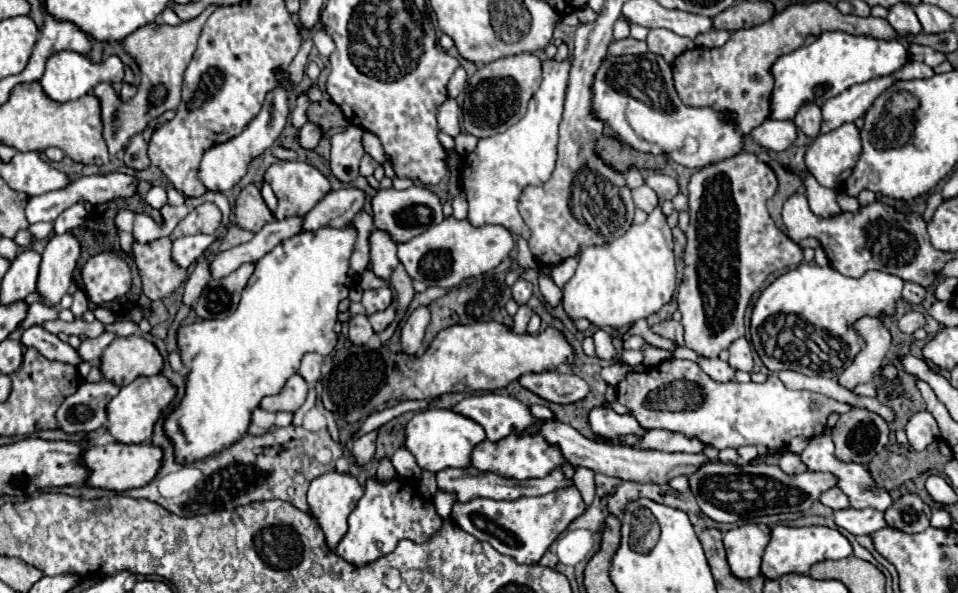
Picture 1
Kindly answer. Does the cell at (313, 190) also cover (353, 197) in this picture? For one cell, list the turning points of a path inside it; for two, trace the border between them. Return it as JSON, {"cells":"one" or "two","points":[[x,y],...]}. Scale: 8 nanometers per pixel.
{"cells":"two","points":[[303,217],[305,216],[305,214],[307,214],[307,212],[310,212],[325,196],[327,196],[327,194],[330,194],[332,191]]}

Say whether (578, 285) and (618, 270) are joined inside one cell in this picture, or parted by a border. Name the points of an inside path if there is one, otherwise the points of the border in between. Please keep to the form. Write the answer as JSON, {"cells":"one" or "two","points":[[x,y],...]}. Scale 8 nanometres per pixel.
{"cells":"one","points":[[598,273]]}

